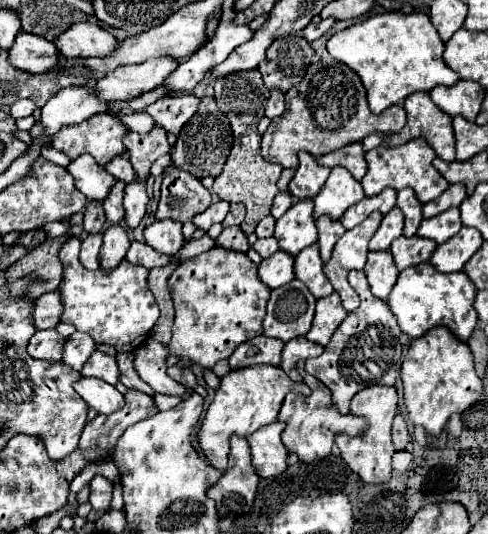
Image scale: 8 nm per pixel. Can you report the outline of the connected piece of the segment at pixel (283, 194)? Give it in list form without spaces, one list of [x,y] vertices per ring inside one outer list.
[[[284,189],[284,191],[280,191],[276,197],[274,197],[274,205],[272,205],[272,215],[276,217],[276,219],[280,219],[288,209],[290,209],[290,205],[292,205],[292,195],[290,195],[290,191],[288,189]]]

